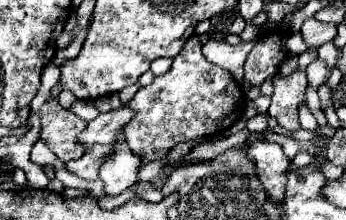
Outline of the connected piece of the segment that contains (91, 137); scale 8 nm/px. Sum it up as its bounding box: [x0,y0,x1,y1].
[78,108,134,148]

